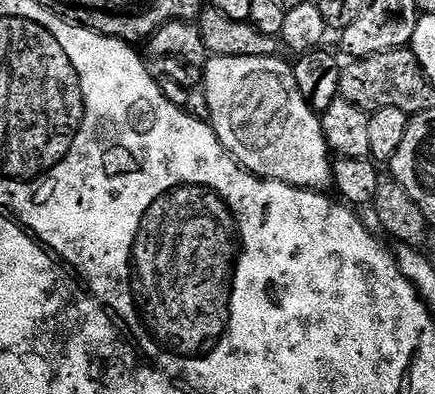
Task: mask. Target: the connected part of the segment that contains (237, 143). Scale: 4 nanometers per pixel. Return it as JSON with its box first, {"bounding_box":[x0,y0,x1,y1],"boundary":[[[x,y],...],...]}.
{"bounding_box":[201,56,332,191],"boundary":[[[212,56],[203,66],[201,92],[206,112],[211,112],[209,124],[219,137],[224,149],[239,162],[248,173],[264,181],[280,181],[298,189],[327,191],[332,188],[331,166],[327,140],[323,134],[320,114],[305,103],[297,87],[294,68],[279,57],[217,57]]]}

